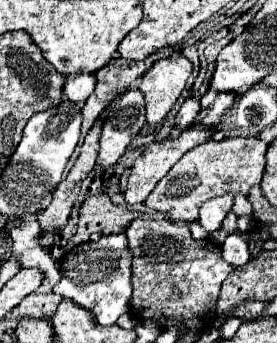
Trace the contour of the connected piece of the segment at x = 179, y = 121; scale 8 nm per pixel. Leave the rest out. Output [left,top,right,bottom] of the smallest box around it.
[176,97,200,129]

